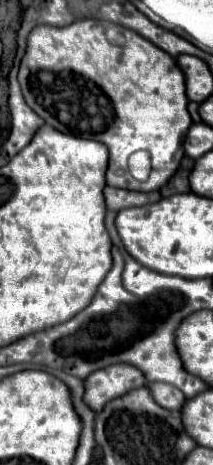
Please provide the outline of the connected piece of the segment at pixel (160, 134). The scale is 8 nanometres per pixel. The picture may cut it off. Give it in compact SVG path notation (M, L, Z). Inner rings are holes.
M77 20L69 26L35 26L27 40L27 52L19 68L19 84L27 106L45 120L45 124L73 134L79 138L89 138L103 142L109 148L109 170L107 184L115 188L153 192L169 182L177 172L183 148L183 138L191 126L191 116L187 110L185 74L177 60L165 50L157 48L153 42L135 34L129 28L111 24L107 20ZM147 150L153 160L151 176L145 182L135 180L127 170L127 160L133 152Z

